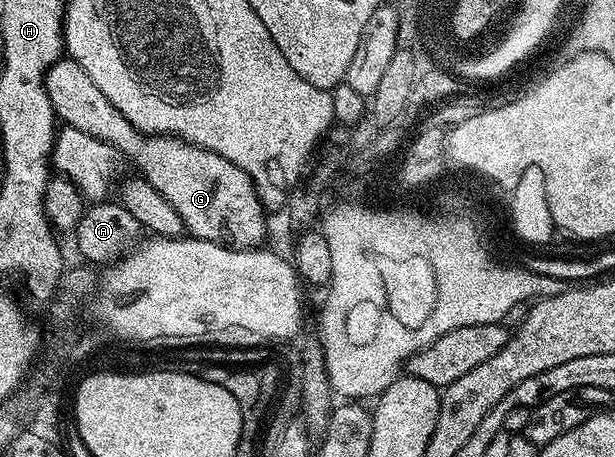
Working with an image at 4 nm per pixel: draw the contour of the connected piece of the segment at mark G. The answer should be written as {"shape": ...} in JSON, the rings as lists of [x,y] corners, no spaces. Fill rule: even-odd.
{"shape":[[[63,57],[50,66],[46,74],[46,92],[52,101],[55,116],[65,126],[80,129],[84,133],[112,145],[129,162],[131,159],[138,166],[135,167],[137,174],[146,179],[148,185],[152,185],[152,189],[156,189],[156,193],[160,193],[164,197],[164,201],[168,201],[168,205],[172,205],[172,209],[176,209],[176,213],[180,213],[186,231],[193,238],[239,249],[257,248],[261,244],[258,242],[261,239],[263,242],[267,238],[268,215],[263,208],[261,199],[258,198],[254,180],[248,173],[244,173],[244,169],[232,165],[232,161],[203,147],[185,143],[183,139],[173,135],[145,135],[142,131],[137,131],[132,125],[132,121],[128,121],[128,117],[124,117],[124,113],[120,113],[120,109],[116,109],[116,105],[112,105],[112,101],[108,101],[108,97],[104,97],[104,93],[100,93],[100,88],[92,82],[92,77],[88,77],[88,73],[84,73],[84,69],[80,69],[80,65],[75,59]]]}

